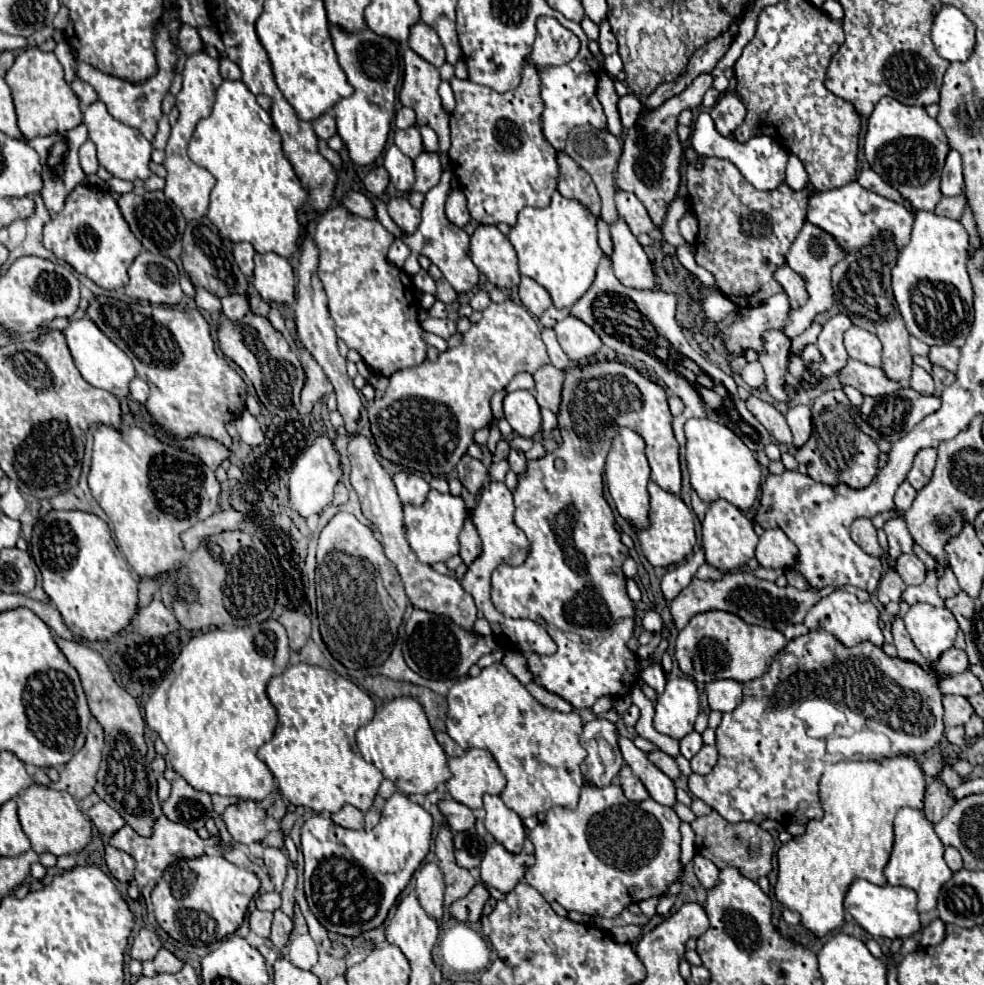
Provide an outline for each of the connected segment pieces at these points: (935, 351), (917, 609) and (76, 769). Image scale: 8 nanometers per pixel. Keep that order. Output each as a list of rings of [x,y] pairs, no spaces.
[[[940,345],[940,347],[932,347],[928,359],[932,361],[932,365],[938,365],[950,373],[956,373],[958,367],[958,359],[960,359],[960,349],[952,347],[952,345]]]
[[[928,603],[912,605],[904,617],[904,625],[916,649],[932,663],[954,645],[958,631],[958,623],[948,609],[932,607]]]
[[[92,719],[86,745],[64,765],[64,769],[60,771],[60,781],[52,783],[50,787],[70,793],[74,801],[80,801],[90,795],[96,785],[96,773],[102,761],[102,747],[104,731],[100,729],[100,723]]]

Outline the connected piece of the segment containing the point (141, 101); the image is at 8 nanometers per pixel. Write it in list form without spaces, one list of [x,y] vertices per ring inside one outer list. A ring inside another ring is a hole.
[[[164,19],[156,23],[156,57],[158,57],[158,73],[142,85],[126,83],[122,79],[116,79],[112,75],[102,73],[102,71],[86,65],[86,63],[78,63],[78,71],[76,71],[82,81],[90,83],[96,89],[98,99],[108,107],[108,111],[114,119],[118,119],[118,121],[122,121],[130,127],[136,127],[148,141],[152,141],[154,135],[156,135],[156,123],[162,117],[160,105],[162,105],[164,95],[170,91],[170,85],[172,85],[172,79],[174,79],[172,67],[176,63],[176,51],[170,43],[170,33],[168,33],[168,27],[164,25]]]

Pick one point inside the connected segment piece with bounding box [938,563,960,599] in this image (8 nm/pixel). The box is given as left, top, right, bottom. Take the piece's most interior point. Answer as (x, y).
(947, 586)

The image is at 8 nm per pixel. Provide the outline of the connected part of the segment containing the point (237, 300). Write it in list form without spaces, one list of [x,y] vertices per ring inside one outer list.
[[[232,293],[222,299],[222,313],[224,313],[224,317],[232,319],[232,323],[240,323],[248,311],[250,311],[250,307],[248,307],[248,301],[244,295]]]

